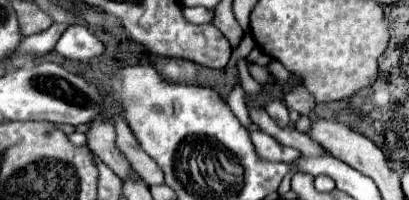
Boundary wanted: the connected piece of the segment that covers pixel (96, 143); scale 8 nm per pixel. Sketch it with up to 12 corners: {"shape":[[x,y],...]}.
{"shape":[[106,119],[92,121],[86,137],[122,181],[138,177],[116,147],[116,131]]}

